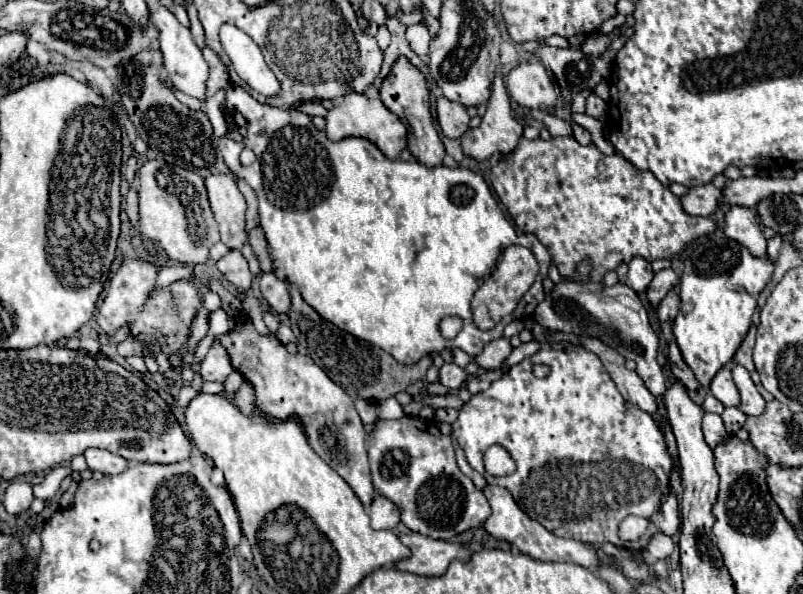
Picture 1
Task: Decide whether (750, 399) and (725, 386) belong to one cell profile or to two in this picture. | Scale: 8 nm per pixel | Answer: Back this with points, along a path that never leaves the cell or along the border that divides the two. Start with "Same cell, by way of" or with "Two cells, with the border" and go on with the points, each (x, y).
Two cells, with the border (732, 365), (732, 376), (735, 380), (735, 385), (737, 386), (737, 389), (740, 393), (740, 405), (738, 407)

